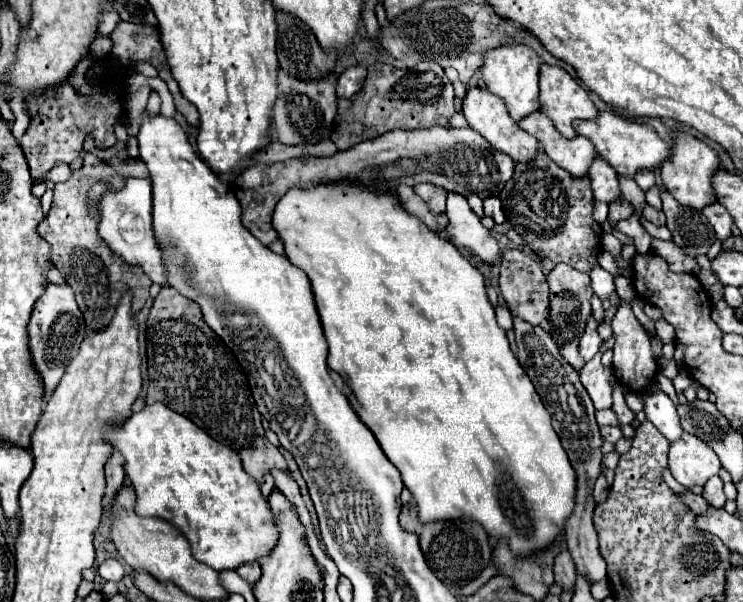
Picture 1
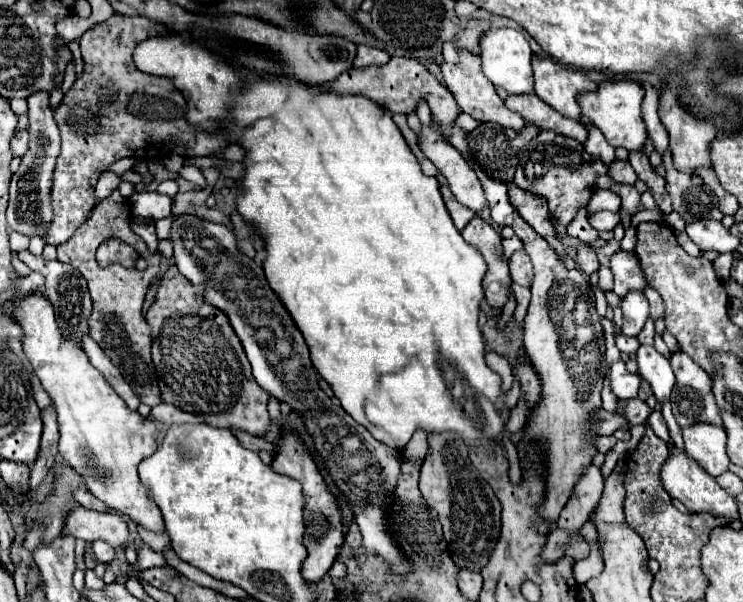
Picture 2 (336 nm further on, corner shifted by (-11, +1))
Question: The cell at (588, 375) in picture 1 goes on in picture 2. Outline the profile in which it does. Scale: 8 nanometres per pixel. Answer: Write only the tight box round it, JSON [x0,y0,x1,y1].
[609,361,639,399]

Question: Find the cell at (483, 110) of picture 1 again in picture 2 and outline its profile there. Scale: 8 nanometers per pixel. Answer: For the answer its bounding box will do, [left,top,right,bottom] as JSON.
[441,51,525,131]

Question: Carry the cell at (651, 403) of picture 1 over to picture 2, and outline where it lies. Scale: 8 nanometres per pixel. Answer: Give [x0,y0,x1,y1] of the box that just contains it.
[637,345,675,403]

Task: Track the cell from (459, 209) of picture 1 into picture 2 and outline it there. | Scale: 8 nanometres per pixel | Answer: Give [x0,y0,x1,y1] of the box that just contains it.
[415,101,487,213]

